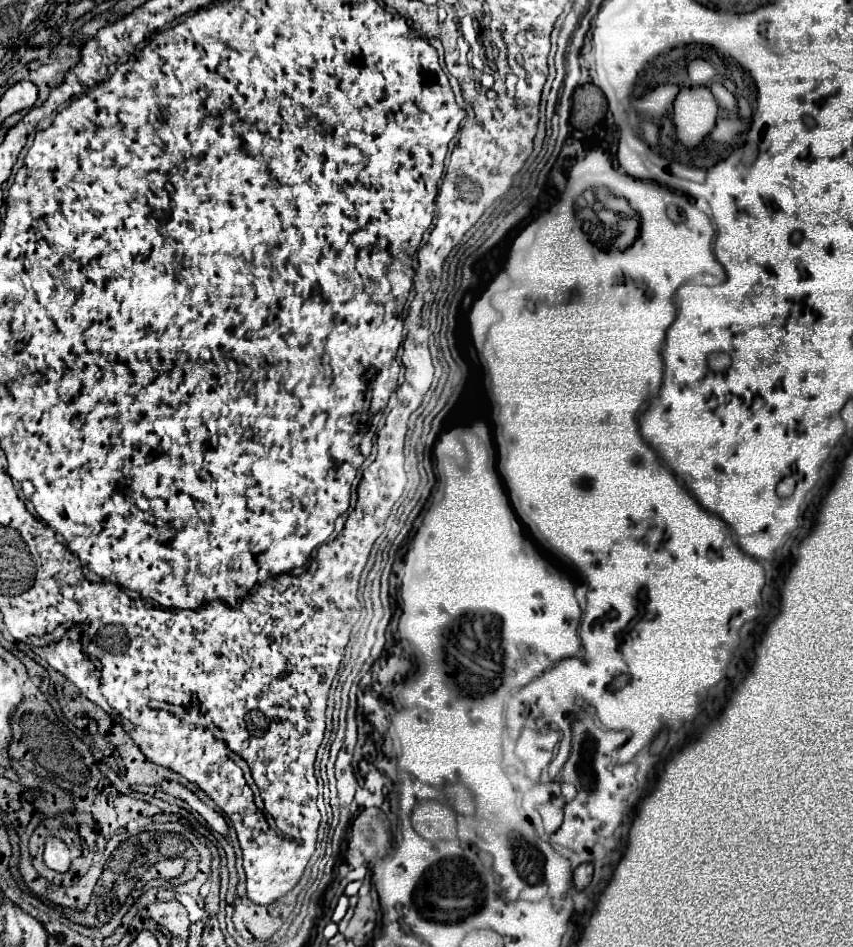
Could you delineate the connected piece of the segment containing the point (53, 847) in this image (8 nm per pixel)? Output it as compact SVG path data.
M49 837L47 845L45 845L45 865L59 871L59 873L65 873L71 865L71 855L69 855L69 849L65 847L65 843L61 843L59 839L55 837Z

